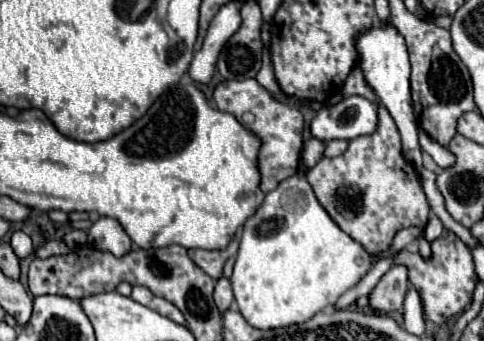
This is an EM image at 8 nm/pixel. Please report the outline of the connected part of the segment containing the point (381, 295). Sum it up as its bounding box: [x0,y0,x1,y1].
[369,264,409,312]

